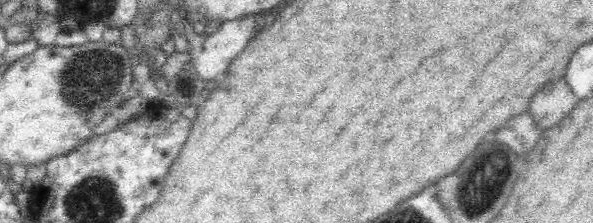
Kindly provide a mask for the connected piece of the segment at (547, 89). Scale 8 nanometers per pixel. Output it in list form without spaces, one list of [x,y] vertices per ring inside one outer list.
[[[561,78],[545,83],[537,90],[531,97],[527,112],[531,115],[535,127],[543,132],[556,126],[573,108],[576,101],[569,85]]]

